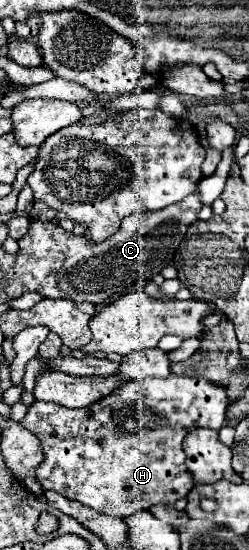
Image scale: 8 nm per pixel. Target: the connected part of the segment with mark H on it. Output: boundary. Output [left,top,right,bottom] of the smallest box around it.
[20,376,228,518]

